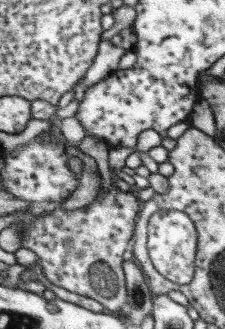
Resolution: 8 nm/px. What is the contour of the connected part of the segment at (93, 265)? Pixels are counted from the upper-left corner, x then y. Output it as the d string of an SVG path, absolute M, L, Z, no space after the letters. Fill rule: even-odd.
M113 182L107 192L101 191L100 186L94 200L87 206L74 210L63 210L59 207L51 212L32 216L30 223L22 230L19 246L39 256L43 274L51 284L96 300L107 310L119 310L126 304L121 254L134 230L134 222L139 210L136 197L130 191L121 192Z

